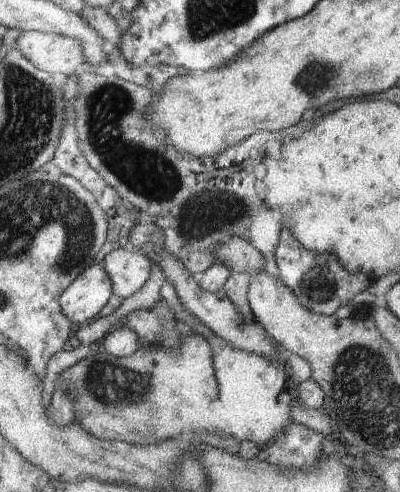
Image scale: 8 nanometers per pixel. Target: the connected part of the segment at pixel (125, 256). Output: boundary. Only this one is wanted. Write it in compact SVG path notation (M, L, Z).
M115 250L103 263L115 286L115 294L123 299L138 294L148 284L154 263L142 250Z

